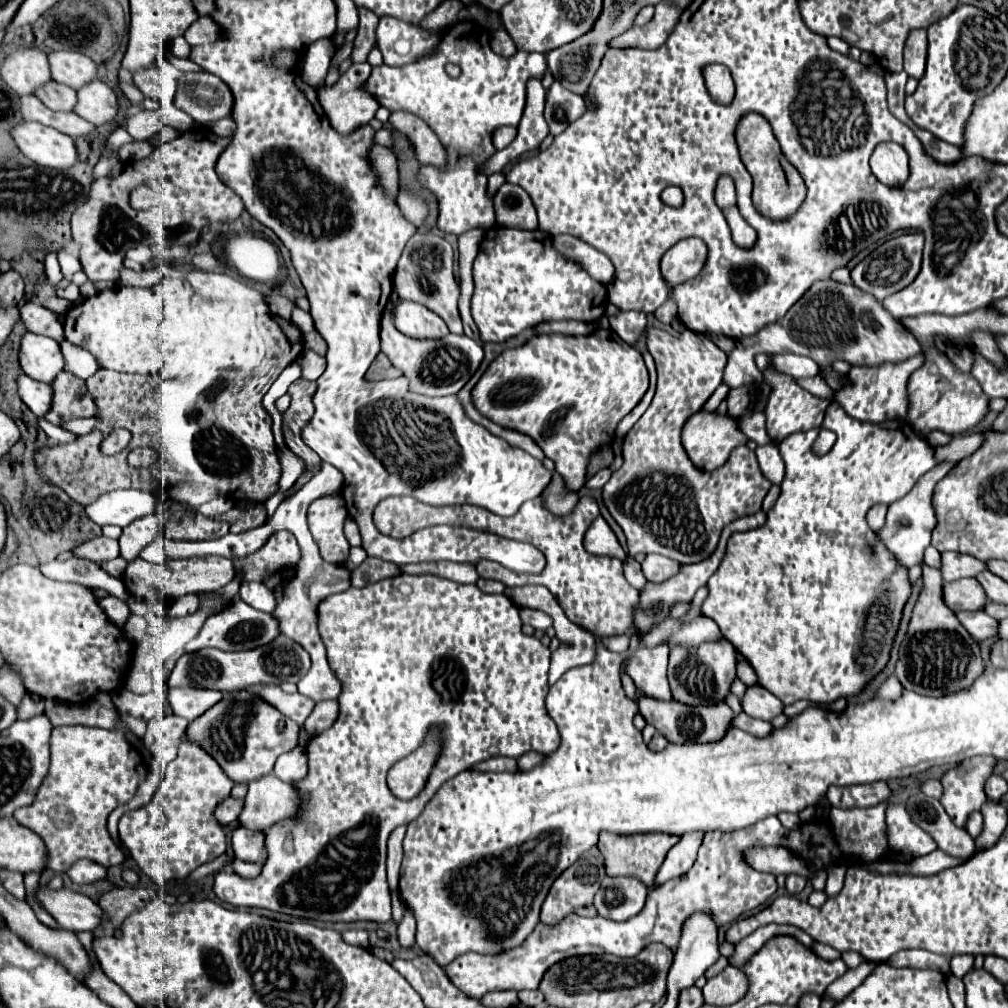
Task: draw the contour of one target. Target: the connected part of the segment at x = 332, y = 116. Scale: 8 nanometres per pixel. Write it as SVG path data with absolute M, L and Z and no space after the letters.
M352 63L336 85L320 87L317 90L318 100L329 118L330 125L342 135L349 135L360 126L370 123L378 111L376 99L372 95L366 95L366 91L358 91L358 87L368 79L370 71L370 63Z

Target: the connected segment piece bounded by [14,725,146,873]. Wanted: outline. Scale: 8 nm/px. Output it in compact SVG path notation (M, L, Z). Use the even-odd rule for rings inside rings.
M86 725L52 729L52 761L30 807L14 813L16 821L38 833L48 847L48 867L66 873L76 861L90 859L104 867L120 865L124 855L106 831L108 815L128 803L146 777L146 761L120 731Z

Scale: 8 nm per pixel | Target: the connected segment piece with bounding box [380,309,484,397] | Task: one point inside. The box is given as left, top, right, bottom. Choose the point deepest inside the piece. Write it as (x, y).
(440, 366)

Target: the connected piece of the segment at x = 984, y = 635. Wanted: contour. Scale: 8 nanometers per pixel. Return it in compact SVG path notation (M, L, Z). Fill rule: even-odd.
M960 611L956 615L962 621L962 625L970 631L970 635L974 635L974 639L984 641L984 639L998 637L998 625L1000 625L1000 621L996 621L994 617L986 615L984 611L976 611L976 613Z

